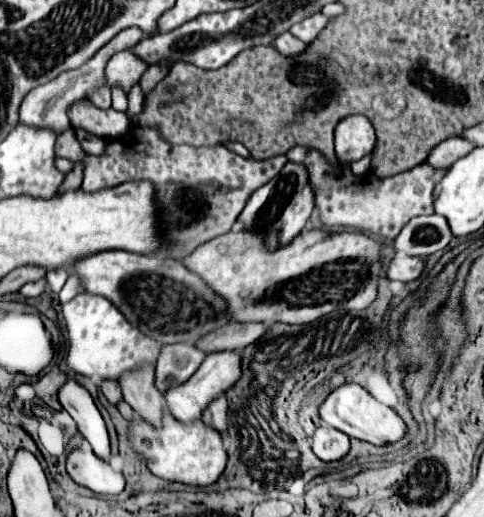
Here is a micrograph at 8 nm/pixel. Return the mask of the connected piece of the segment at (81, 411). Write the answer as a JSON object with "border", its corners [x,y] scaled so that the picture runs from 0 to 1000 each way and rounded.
{"border":[[[140,733],[120,756],[120,776],[124,776],[128,791],[140,795],[140,803],[157,814],[161,834],[190,861],[194,876],[207,888],[227,888],[223,834],[219,834],[207,795],[194,783],[194,772],[178,756],[178,749],[157,741],[153,733]]]}

